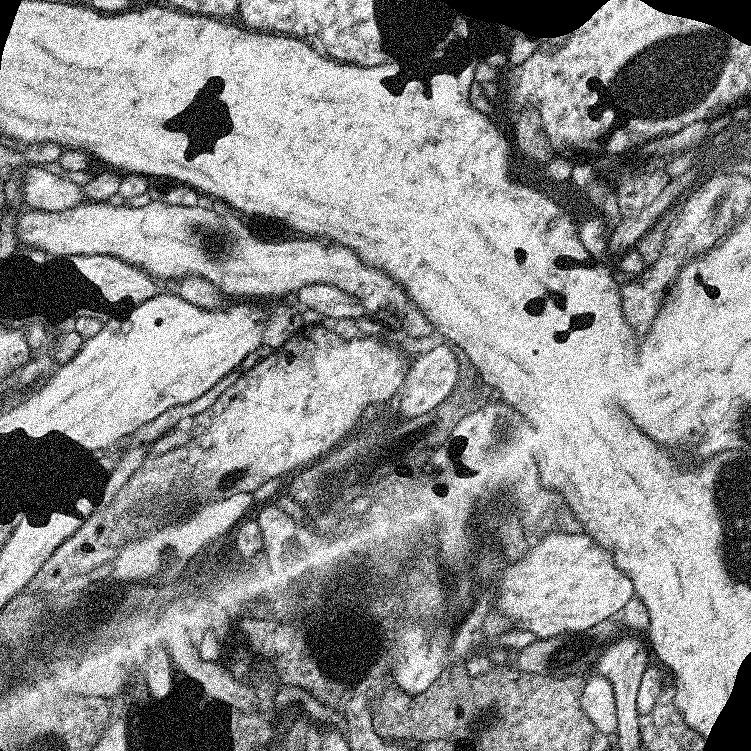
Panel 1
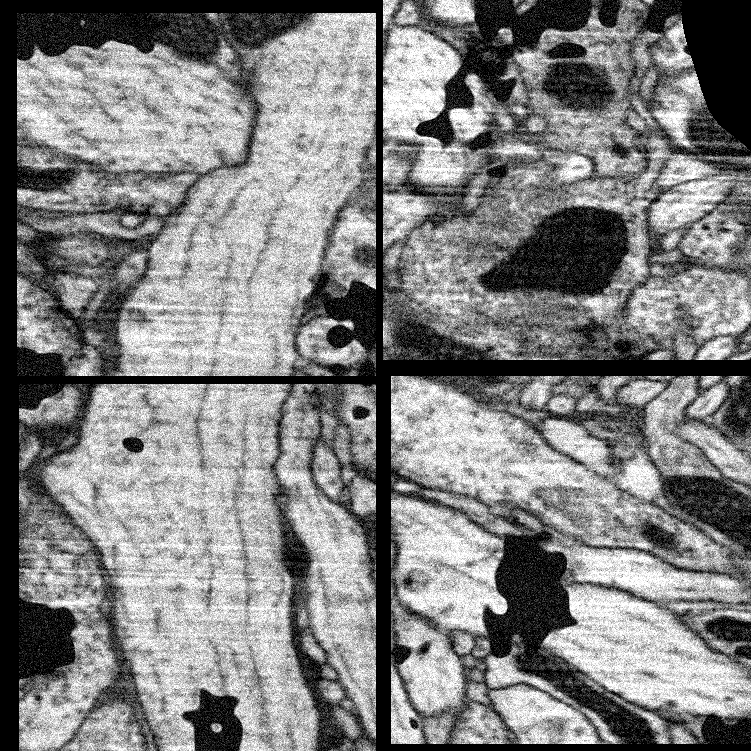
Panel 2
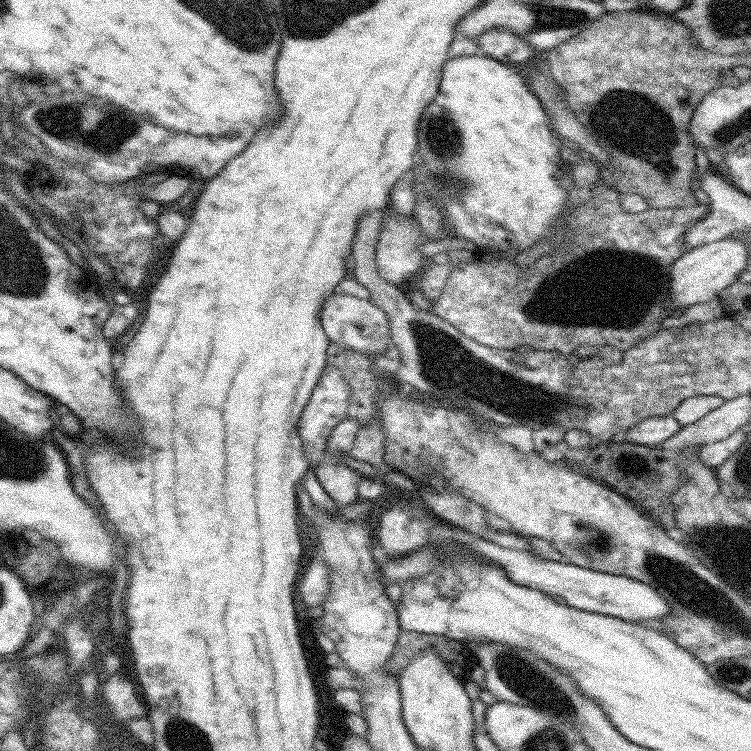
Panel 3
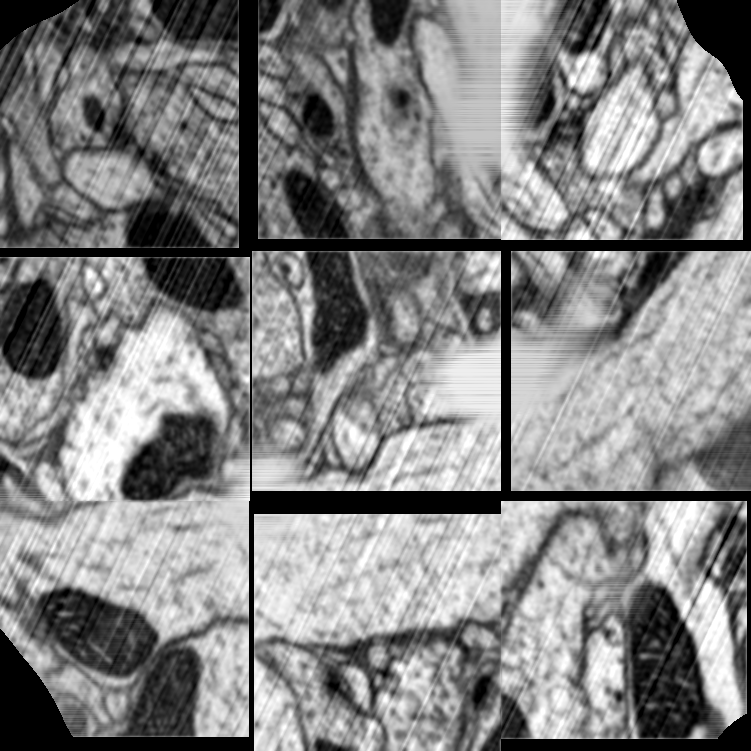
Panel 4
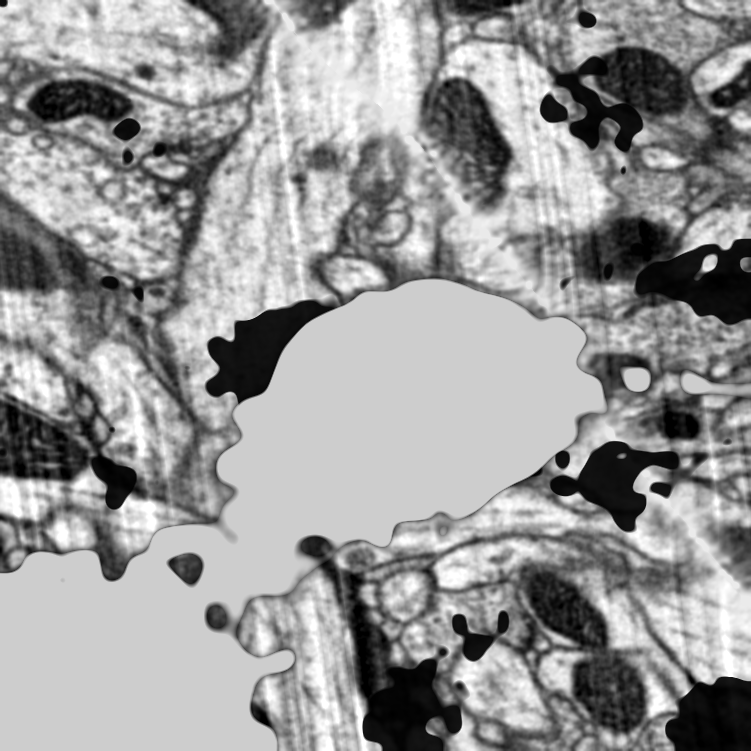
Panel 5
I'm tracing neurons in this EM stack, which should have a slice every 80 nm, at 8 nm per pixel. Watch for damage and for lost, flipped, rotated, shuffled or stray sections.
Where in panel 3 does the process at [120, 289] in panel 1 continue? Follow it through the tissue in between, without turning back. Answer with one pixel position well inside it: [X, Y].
[436, 712]

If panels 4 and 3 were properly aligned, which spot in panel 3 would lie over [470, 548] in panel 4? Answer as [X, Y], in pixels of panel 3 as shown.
[210, 358]

